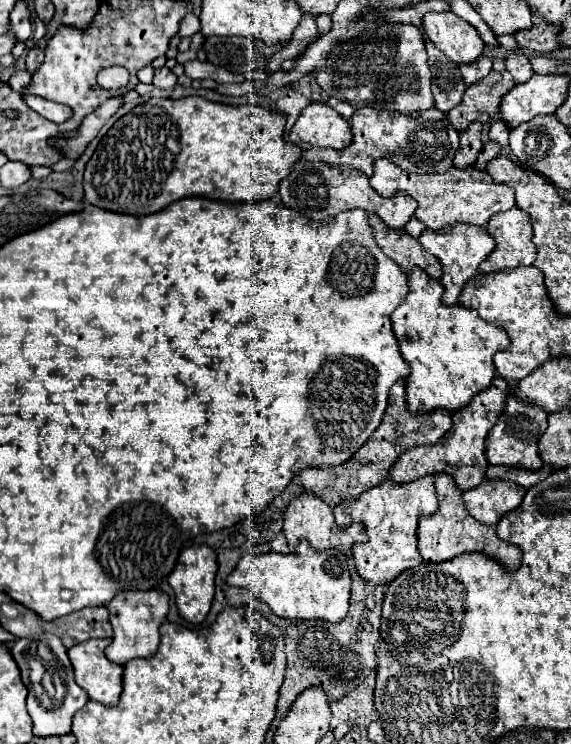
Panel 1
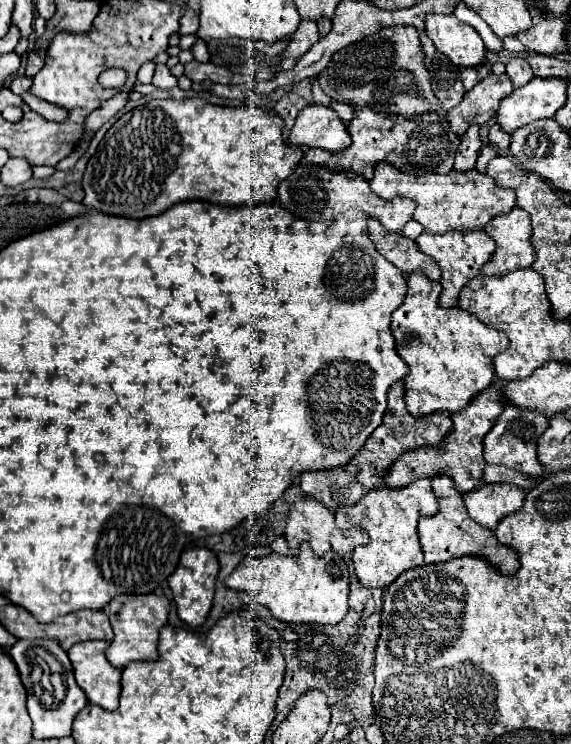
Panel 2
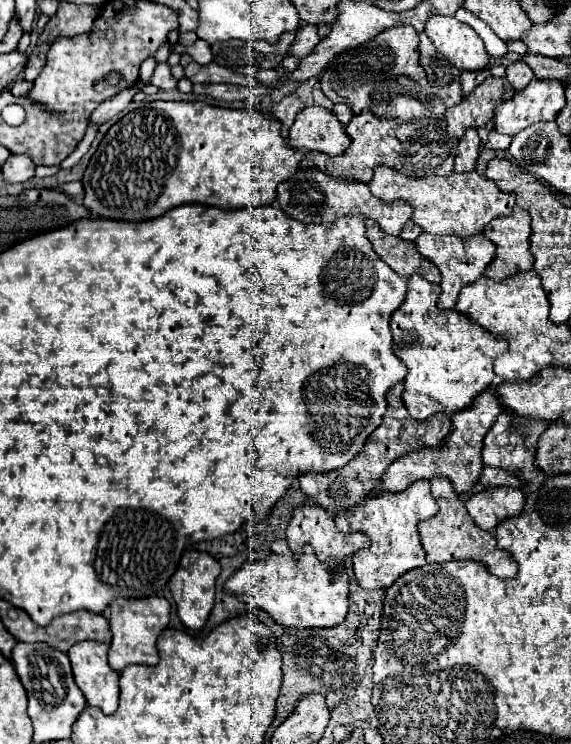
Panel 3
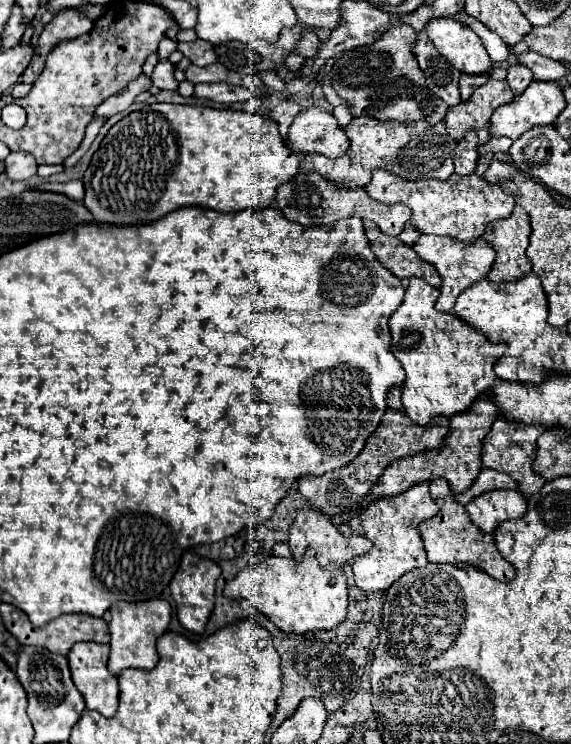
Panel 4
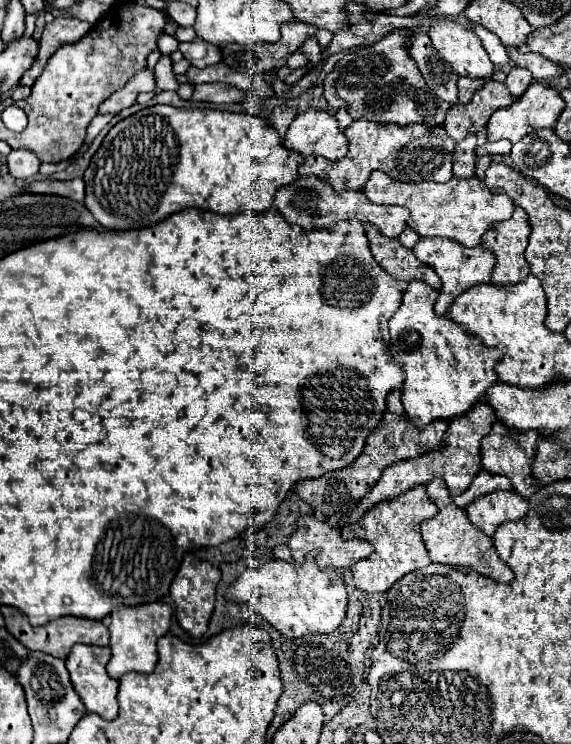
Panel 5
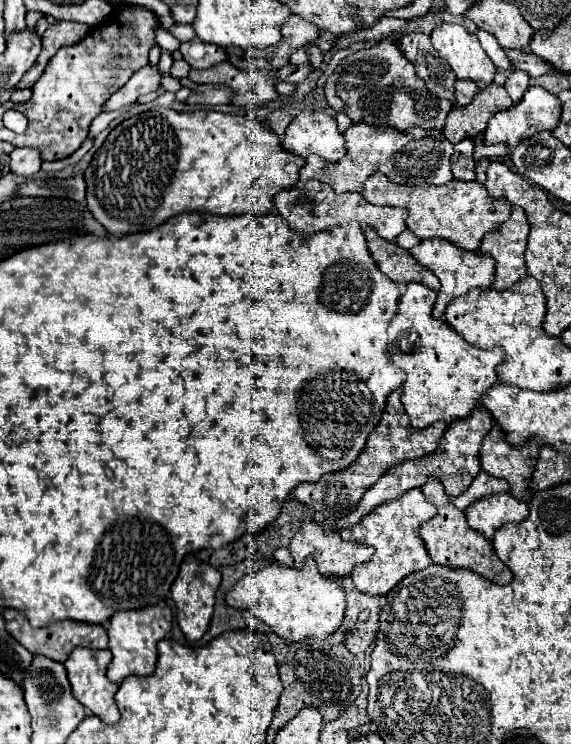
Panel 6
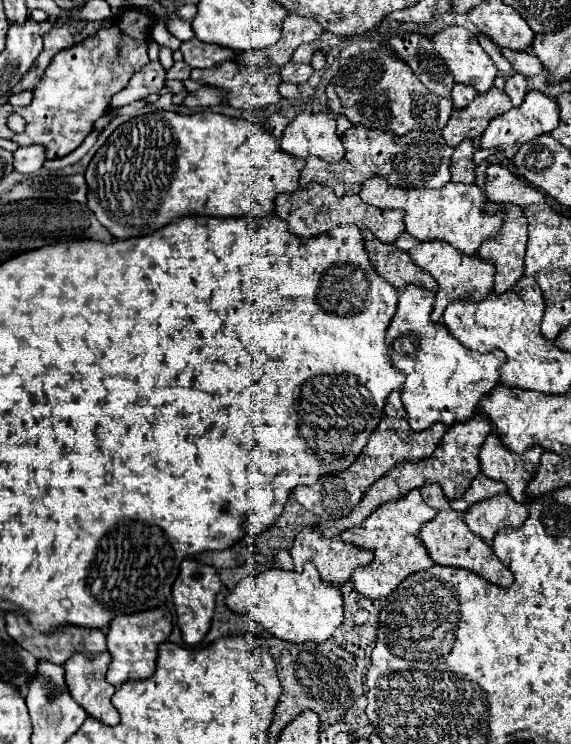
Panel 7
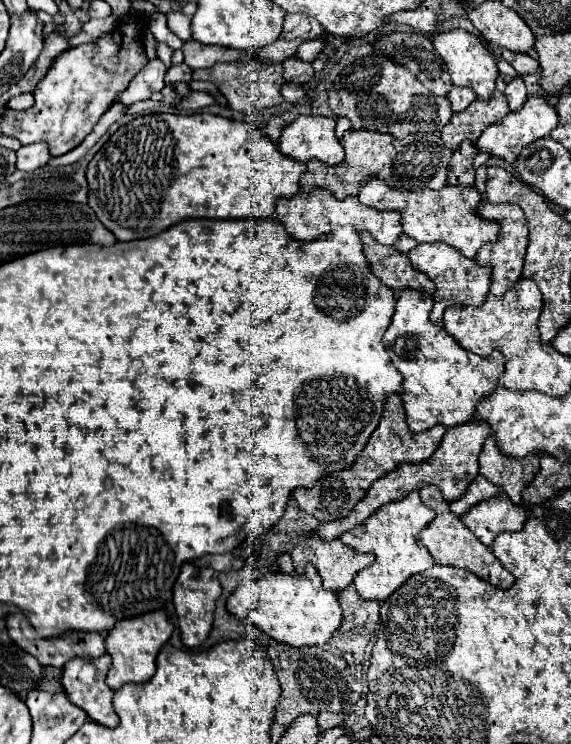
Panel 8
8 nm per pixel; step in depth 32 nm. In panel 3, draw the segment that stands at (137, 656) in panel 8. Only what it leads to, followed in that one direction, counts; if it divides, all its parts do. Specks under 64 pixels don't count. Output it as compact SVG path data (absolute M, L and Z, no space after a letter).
M120 598L120 602L114 602L110 606L110 632L112 642L108 650L108 664L112 670L122 672L130 664L142 664L142 666L154 666L158 662L158 650L156 640L164 628L168 628L170 622L170 604L164 598L142 598L140 602L128 602L126 598Z

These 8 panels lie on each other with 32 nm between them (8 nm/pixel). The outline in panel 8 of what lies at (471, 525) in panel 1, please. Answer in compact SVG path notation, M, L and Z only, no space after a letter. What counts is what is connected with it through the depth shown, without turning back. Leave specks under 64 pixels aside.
M424 486L420 490L420 498L422 502L432 508L436 512L436 518L430 522L428 528L424 528L420 532L420 542L428 548L428 552L434 556L434 562L440 564L440 566L456 566L456 568L464 568L472 574L476 574L478 578L490 582L492 586L496 588L510 588L514 584L514 576L504 570L504 566L500 566L500 562L496 562L494 554L490 552L488 546L484 546L474 534L470 534L470 530L462 524L460 518L456 518L452 512L450 512L450 506L448 502L444 502L440 490L436 490L436 486Z

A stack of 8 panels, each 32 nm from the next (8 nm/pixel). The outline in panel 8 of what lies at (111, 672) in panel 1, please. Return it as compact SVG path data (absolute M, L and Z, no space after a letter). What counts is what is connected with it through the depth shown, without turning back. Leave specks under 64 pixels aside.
M104 654L92 662L84 662L84 658L72 658L72 662L68 662L68 666L64 666L62 670L62 686L64 692L68 696L68 700L78 706L80 710L84 710L88 714L88 718L96 724L102 724L106 728L116 728L118 726L118 716L112 708L112 688L106 686L106 674L110 668L110 656Z

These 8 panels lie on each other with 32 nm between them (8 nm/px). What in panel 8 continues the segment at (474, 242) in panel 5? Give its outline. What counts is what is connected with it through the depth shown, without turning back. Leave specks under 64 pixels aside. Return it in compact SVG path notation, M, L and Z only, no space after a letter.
M368 180L358 198L364 206L372 206L376 210L394 210L402 216L402 232L416 242L444 242L454 246L466 258L474 258L476 252L498 238L496 222L484 222L476 216L476 206L480 202L480 194L476 188L464 186L444 186L442 190L420 190L420 192L400 192L386 186L380 180Z

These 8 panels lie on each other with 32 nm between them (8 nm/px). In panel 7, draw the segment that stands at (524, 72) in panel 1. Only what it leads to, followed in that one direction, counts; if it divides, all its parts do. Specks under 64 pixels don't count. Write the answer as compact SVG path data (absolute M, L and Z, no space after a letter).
M514 74L510 80L506 80L506 88L504 92L508 94L512 106L520 106L524 102L524 96L526 96L526 78L522 74Z

